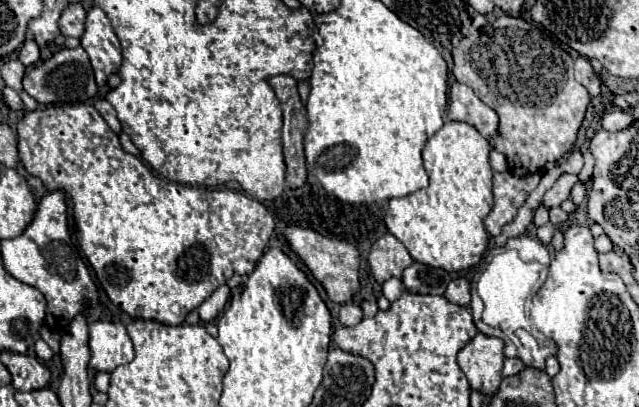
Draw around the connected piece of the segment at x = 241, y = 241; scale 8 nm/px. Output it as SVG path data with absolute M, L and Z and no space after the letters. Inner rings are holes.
M65 103L65 105L47 105L43 109L35 109L35 111L23 111L19 123L17 123L17 147L19 147L19 157L23 167L27 169L27 173L39 177L43 181L43 185L49 191L63 191L69 193L71 201L73 201L73 217L77 223L77 239L79 245L83 249L83 253L87 255L91 267L95 269L95 275L101 283L101 287L107 291L109 299L123 309L125 313L129 313L131 317L139 317L139 319L151 319L151 321L159 321L165 325L179 325L185 321L185 315L193 309L197 309L219 285L223 285L229 277L233 277L235 273L239 275L249 275L249 271L253 271L253 267L257 265L259 257L265 253L267 243L271 239L275 221L271 217L271 213L267 211L267 207L263 203L259 203L257 199L251 199L243 193L235 193L229 189L205 189L205 187L187 187L181 183L171 183L165 181L161 177L155 177L151 173L149 167L145 167L141 163L141 159L137 159L135 155L129 155L121 149L119 145L119 137L109 129L109 125L105 123L105 119L99 115L99 111L91 105L83 105L83 103Z

